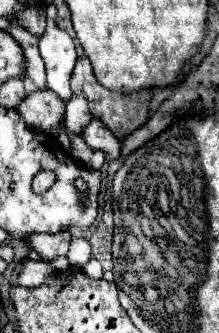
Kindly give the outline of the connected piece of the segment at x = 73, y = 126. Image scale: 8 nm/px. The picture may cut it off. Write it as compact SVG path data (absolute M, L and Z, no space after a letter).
M82 93L72 95L72 99L66 103L64 121L66 121L66 129L70 133L74 133L74 135L82 135L84 127L92 121L92 113L88 109L88 101L84 99Z

